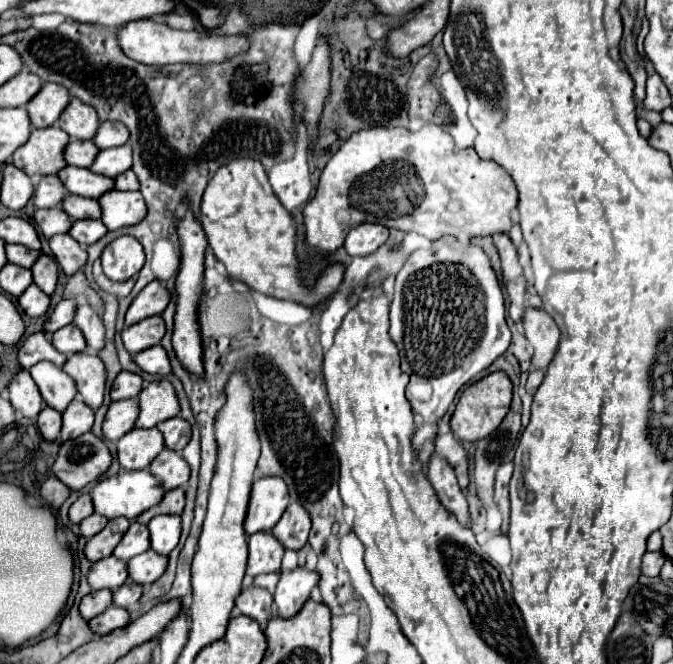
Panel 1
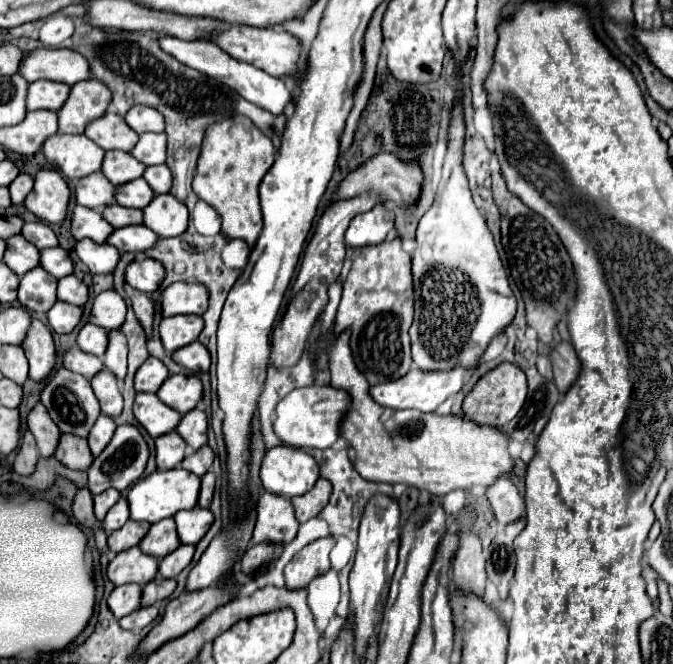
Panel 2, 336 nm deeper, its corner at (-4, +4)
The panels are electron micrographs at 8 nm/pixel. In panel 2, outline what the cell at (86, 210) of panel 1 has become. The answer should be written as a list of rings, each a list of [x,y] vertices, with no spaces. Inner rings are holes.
[[[117,202],[107,204],[101,210],[101,216],[113,228],[123,228],[123,226],[129,226],[129,224],[141,224],[141,210],[137,210],[137,208],[125,208],[125,206],[119,206]]]

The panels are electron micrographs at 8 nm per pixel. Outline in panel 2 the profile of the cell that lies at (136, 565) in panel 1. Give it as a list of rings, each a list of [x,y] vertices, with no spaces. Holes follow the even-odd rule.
[[[181,544],[177,550],[173,550],[171,554],[167,554],[165,558],[161,558],[159,562],[159,574],[163,578],[175,578],[185,566],[189,566],[191,558],[193,558],[195,546],[185,546]]]

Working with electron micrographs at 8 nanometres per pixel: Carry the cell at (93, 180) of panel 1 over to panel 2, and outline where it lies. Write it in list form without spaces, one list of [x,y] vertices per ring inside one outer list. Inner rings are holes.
[[[143,178],[125,182],[121,186],[115,186],[115,202],[129,208],[145,208],[149,204],[149,198],[153,198],[153,190],[149,184],[145,184]]]

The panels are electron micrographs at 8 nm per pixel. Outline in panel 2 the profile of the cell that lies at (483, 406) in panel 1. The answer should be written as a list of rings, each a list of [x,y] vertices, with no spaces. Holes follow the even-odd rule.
[[[503,362],[497,368],[493,368],[491,372],[487,372],[473,386],[473,390],[465,396],[465,400],[463,400],[463,414],[469,420],[473,420],[473,422],[477,422],[481,426],[501,428],[509,420],[513,420],[515,414],[521,410],[521,406],[525,402],[525,394],[527,394],[527,378],[525,378],[525,372],[521,368],[517,368],[515,364]]]

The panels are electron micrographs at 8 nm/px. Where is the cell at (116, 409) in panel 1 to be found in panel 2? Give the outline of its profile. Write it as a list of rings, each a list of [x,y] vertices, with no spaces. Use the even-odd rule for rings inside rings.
[[[137,394],[133,402],[133,414],[151,438],[175,430],[177,420],[181,420],[181,414],[163,404],[155,394]]]

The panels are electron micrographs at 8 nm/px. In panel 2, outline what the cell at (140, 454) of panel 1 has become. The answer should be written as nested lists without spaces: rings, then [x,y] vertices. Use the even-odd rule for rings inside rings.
[[[167,432],[155,440],[155,462],[157,470],[171,470],[185,458],[187,444],[177,432]]]

